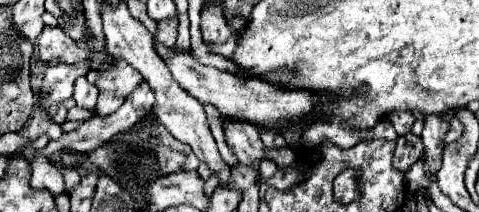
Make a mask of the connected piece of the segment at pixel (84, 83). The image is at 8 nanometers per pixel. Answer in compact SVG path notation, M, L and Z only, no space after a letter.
M84 76L78 78L76 84L74 84L76 106L80 106L80 108L94 108L96 106L96 98L98 98L98 88L94 84L90 84Z

